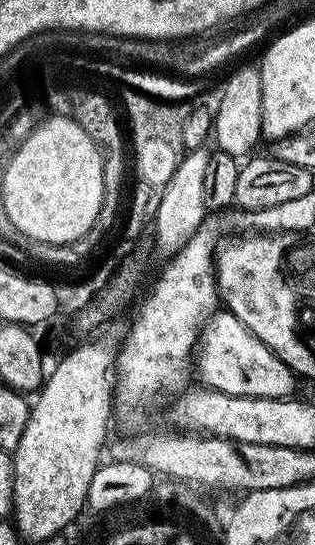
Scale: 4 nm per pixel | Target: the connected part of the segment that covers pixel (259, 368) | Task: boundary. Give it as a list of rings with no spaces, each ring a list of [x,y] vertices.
[[[226,311],[212,313],[197,338],[197,377],[198,373],[203,380],[200,382],[206,388],[216,389],[225,395],[281,399],[290,397],[296,392],[294,389],[297,377],[291,372],[291,368],[281,359],[277,359],[277,355],[273,355],[273,351],[269,351],[269,347],[265,347],[265,343],[261,343],[261,339],[257,339],[257,335],[253,335],[253,331],[249,331],[249,327],[245,327],[245,323],[237,319],[237,315]]]

